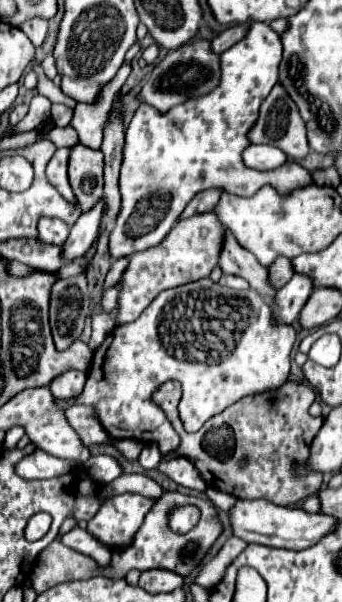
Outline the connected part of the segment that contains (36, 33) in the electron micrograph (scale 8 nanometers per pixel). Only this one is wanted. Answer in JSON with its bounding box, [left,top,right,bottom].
[19,17,47,47]

